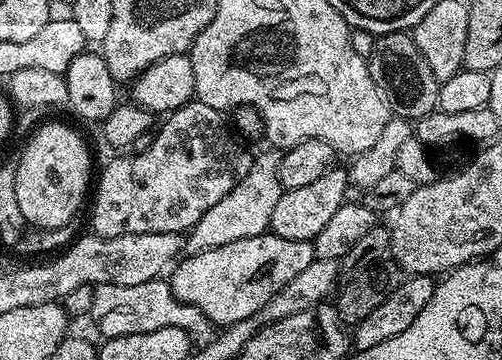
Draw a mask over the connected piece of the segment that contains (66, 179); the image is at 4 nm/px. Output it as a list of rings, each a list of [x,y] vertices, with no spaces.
[[[58,122],[41,126],[25,139],[26,147],[23,148],[22,155],[16,158],[16,201],[20,204],[20,212],[24,212],[24,220],[31,227],[60,228],[60,224],[68,224],[68,220],[78,218],[82,201],[85,198],[87,201],[92,186],[90,150],[86,147],[85,140],[70,126],[61,126]]]

